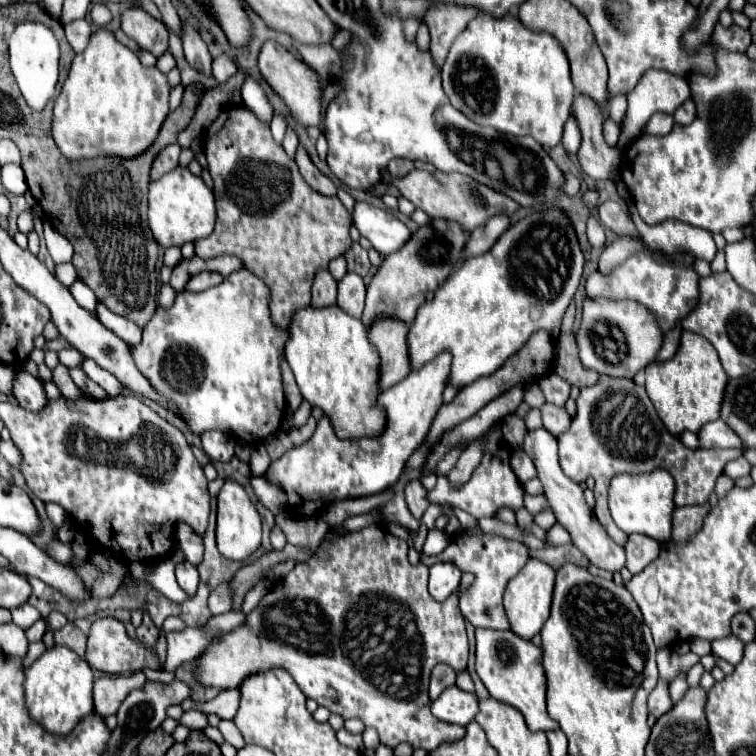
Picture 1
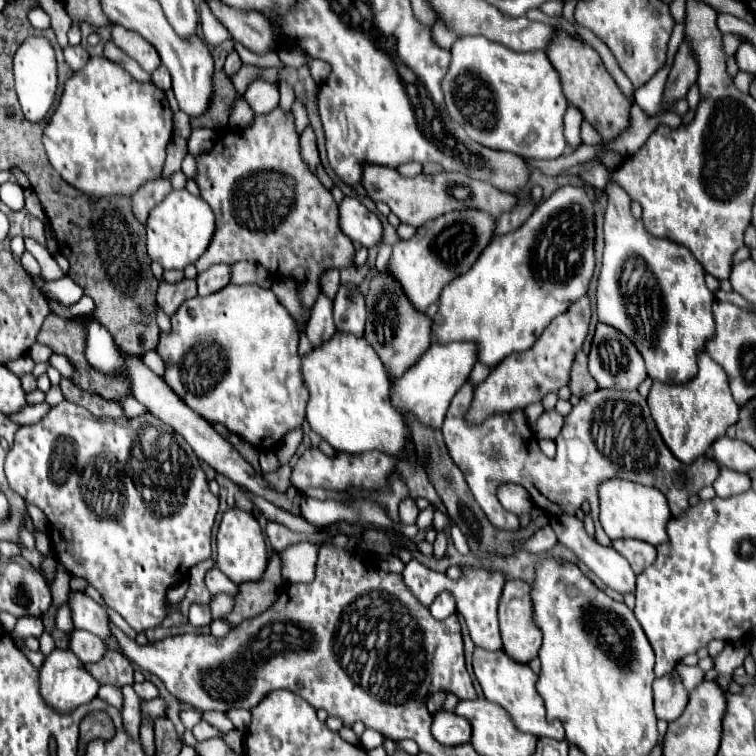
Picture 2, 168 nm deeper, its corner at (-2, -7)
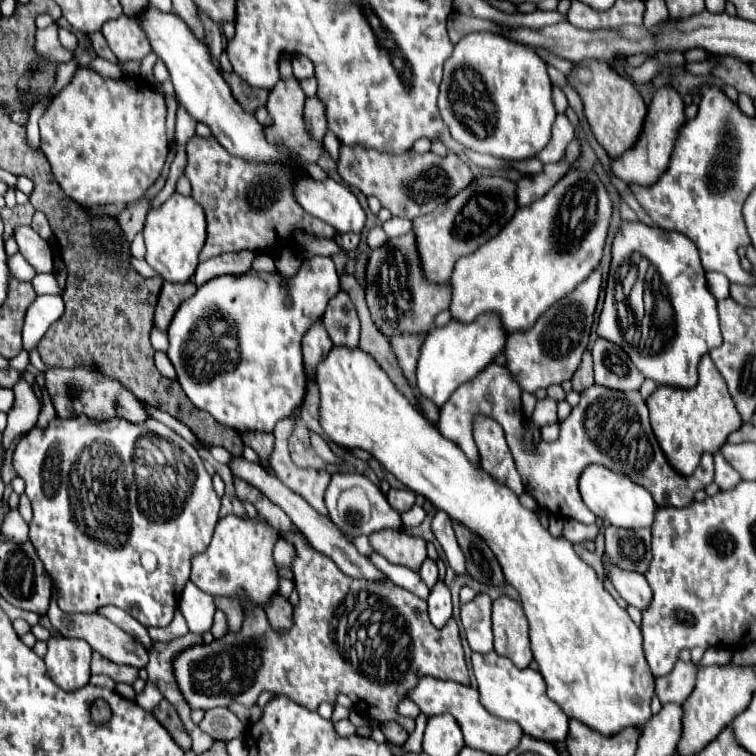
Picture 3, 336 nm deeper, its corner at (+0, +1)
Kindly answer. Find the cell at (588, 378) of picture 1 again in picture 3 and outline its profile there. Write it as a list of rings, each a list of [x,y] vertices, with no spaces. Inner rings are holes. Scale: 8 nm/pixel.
[[[586,350],[582,356],[582,364],[576,370],[576,374],[572,376],[572,384],[576,392],[582,392],[584,388],[594,384],[594,372],[592,372],[592,354]]]

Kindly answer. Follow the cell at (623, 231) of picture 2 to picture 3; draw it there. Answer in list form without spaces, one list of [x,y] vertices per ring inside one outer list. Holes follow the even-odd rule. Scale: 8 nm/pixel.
[[[622,222],[612,244],[612,272],[608,278],[606,300],[598,322],[598,336],[618,344],[630,356],[632,364],[656,384],[674,386],[674,388],[692,388],[698,382],[696,368],[700,364],[700,358],[706,356],[714,346],[720,346],[722,336],[720,336],[720,324],[716,312],[716,298],[710,294],[706,286],[704,268],[700,264],[698,250],[690,238],[686,238],[680,232],[664,232],[660,228],[654,230],[642,222]],[[632,254],[642,254],[644,258],[648,258],[648,262],[652,262],[652,266],[668,286],[672,314],[676,314],[676,326],[672,330],[670,346],[664,346],[664,350],[660,350],[654,356],[652,354],[642,356],[638,350],[628,346],[628,342],[624,342],[624,336],[620,334],[620,326],[616,326],[616,300],[612,298],[612,286],[616,286],[614,274]]]

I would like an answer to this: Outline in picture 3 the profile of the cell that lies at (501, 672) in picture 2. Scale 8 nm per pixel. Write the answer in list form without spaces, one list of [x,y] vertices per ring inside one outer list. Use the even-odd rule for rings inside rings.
[[[496,652],[472,654],[472,670],[478,680],[478,692],[482,706],[496,718],[516,722],[524,734],[546,740],[546,742],[564,742],[568,734],[568,716],[546,696],[546,684],[540,672],[532,668],[516,668],[508,658],[498,656]]]

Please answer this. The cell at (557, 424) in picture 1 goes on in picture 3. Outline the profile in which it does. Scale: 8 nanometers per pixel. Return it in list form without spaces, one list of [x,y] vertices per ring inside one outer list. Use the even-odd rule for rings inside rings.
[[[544,398],[544,400],[538,400],[536,408],[534,408],[534,414],[532,414],[532,422],[536,426],[546,426],[546,424],[554,424],[558,422],[556,418],[556,402],[552,398]]]

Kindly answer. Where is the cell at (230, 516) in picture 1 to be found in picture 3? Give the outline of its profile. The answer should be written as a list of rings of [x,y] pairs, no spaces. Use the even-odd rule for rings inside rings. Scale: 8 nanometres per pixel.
[[[234,514],[220,518],[208,548],[192,556],[190,580],[214,598],[236,598],[242,612],[246,612],[246,606],[266,608],[278,594],[278,570],[272,556],[278,538],[279,534],[260,515],[254,520],[238,518]]]

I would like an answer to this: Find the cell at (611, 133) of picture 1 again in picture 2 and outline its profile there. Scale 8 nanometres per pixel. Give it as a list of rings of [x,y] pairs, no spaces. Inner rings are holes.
[[[582,122],[582,140],[584,144],[602,144],[602,136],[598,134],[598,130],[594,130],[594,126],[590,126],[590,122]]]

